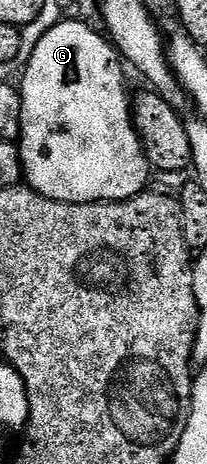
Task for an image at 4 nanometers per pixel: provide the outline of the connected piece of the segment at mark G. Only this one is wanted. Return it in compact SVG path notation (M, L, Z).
M63 20L53 25L36 42L23 72L17 147L25 184L45 198L66 204L128 200L148 187L149 165L139 132L135 129L133 104L129 92L127 96L127 80L123 77L124 65L115 45L102 31L99 32L79 20Z

